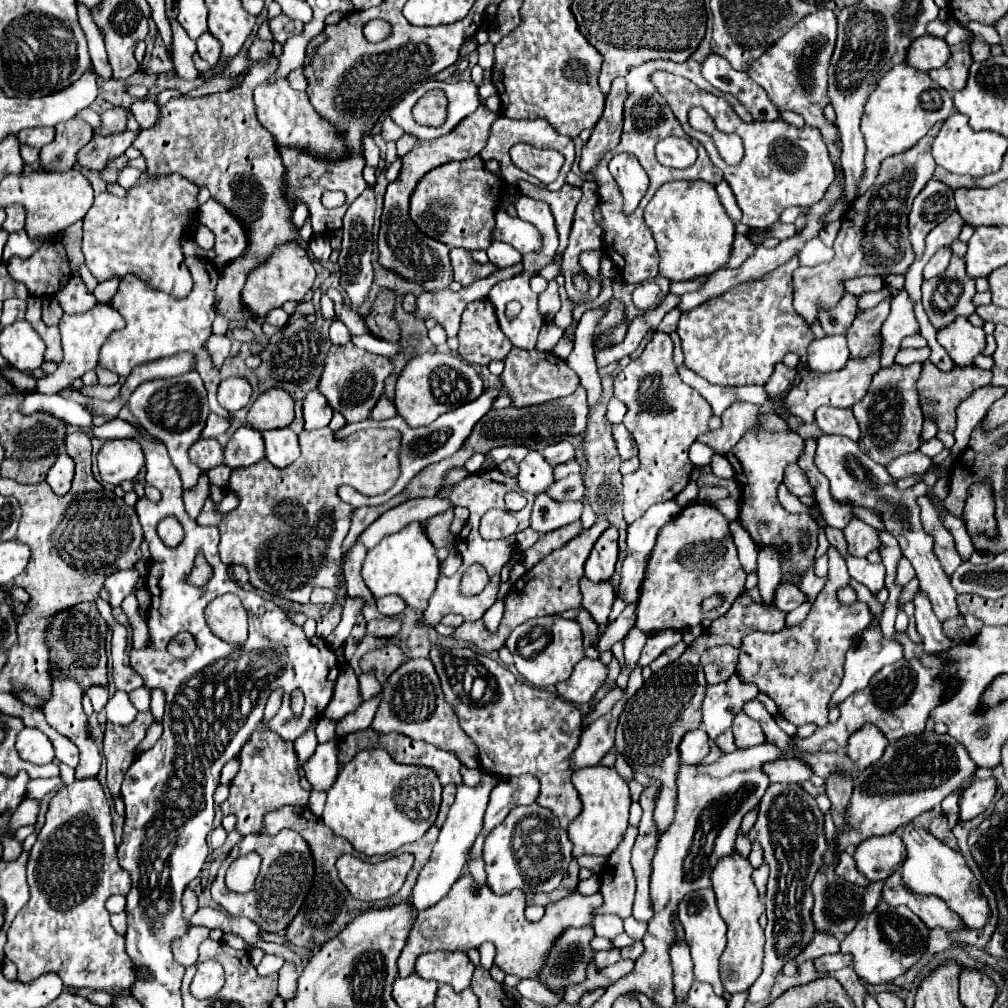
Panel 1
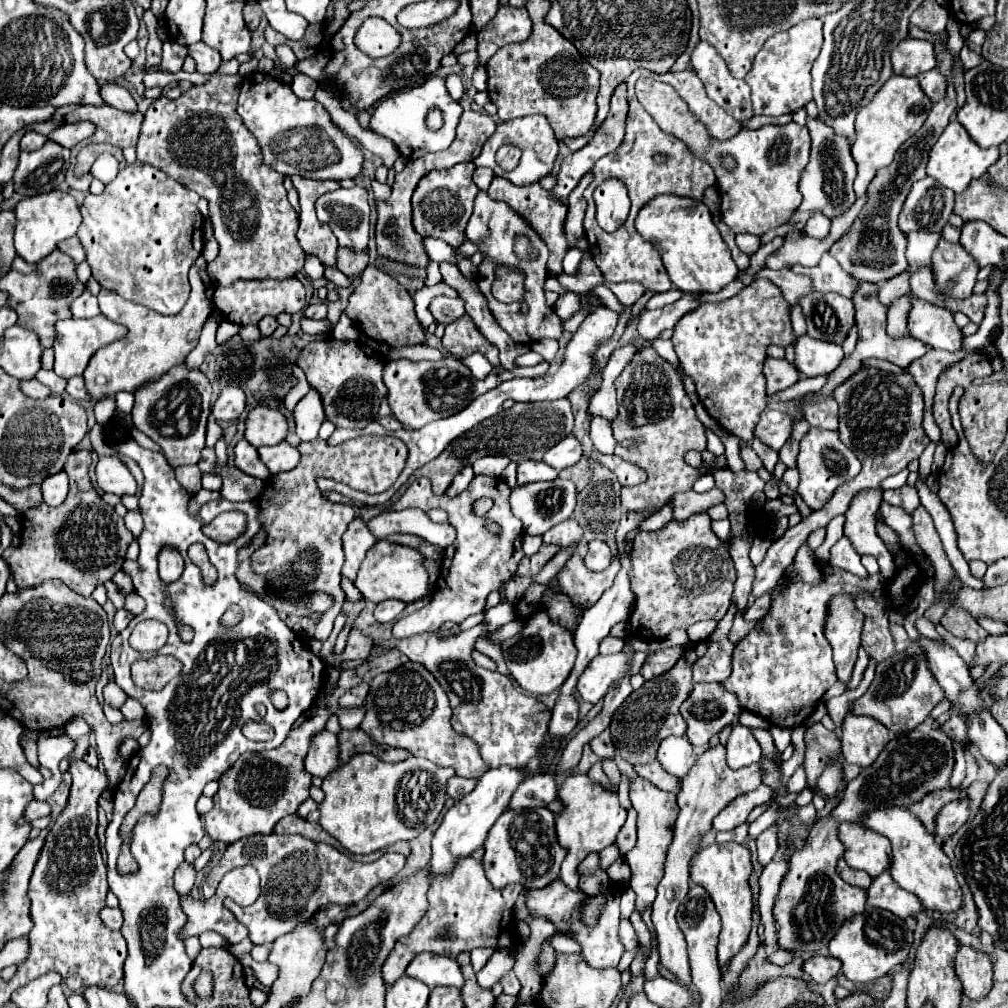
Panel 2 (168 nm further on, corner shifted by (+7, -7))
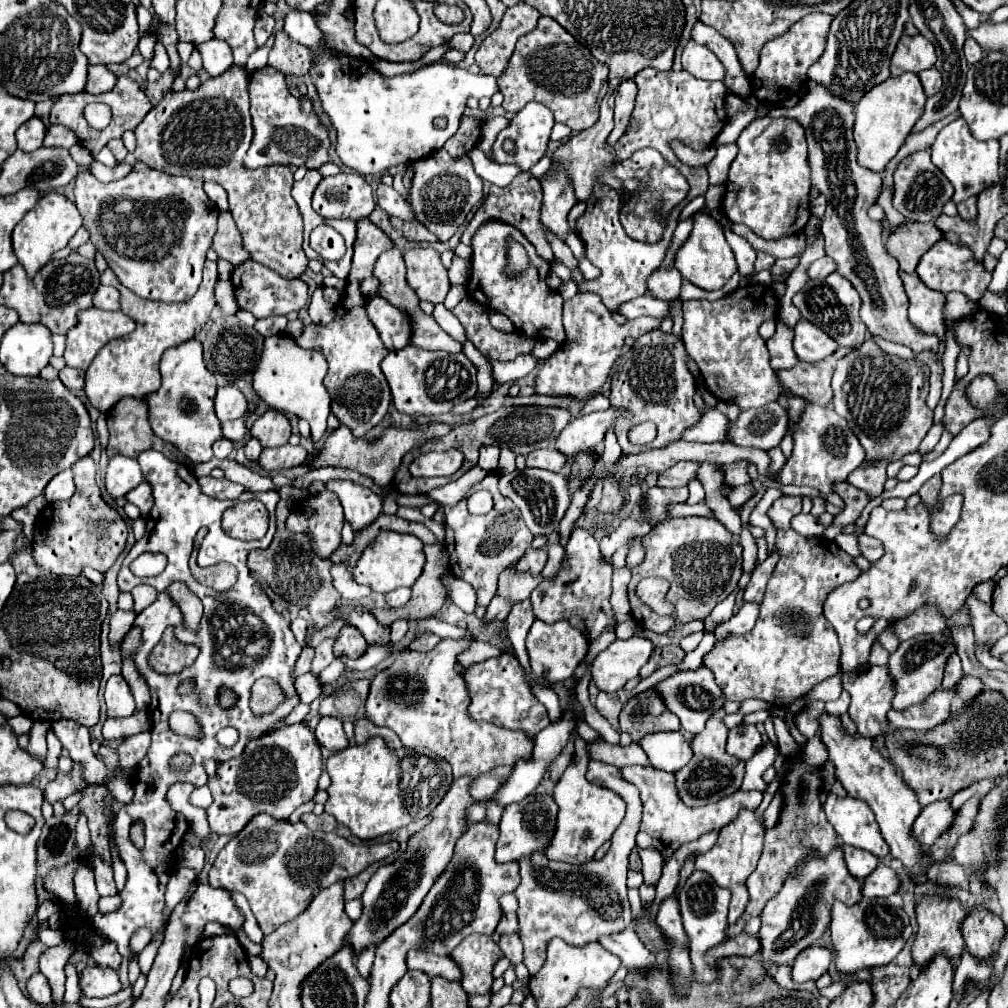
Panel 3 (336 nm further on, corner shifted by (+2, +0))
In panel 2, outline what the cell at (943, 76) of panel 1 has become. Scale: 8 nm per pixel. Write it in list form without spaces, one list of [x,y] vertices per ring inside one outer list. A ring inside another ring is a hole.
[[[932,69],[932,71],[926,71],[924,75],[918,77],[920,81],[920,89],[932,99],[932,101],[940,101],[944,97],[944,91],[946,91],[946,81],[942,79],[942,75]]]

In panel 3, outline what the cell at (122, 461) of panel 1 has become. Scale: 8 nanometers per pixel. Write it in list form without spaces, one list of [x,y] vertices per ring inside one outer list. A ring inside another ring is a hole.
[[[113,456],[109,460],[107,476],[105,476],[105,488],[113,498],[125,496],[139,482],[143,482],[143,476],[141,476],[141,468],[139,468],[135,458]]]

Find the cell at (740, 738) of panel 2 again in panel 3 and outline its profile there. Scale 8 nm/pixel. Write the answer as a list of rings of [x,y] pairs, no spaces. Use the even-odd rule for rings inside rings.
[[[741,724],[737,728],[729,730],[727,738],[727,752],[739,760],[749,760],[755,752],[759,752],[763,746],[761,734],[751,724]]]

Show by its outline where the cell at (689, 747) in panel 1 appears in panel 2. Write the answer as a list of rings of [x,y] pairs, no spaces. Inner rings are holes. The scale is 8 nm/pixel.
[[[666,737],[658,745],[658,763],[674,777],[682,777],[690,771],[696,755],[686,737]]]

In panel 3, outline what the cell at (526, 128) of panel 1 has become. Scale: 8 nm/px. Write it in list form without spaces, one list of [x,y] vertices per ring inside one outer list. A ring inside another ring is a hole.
[[[529,102],[521,112],[515,114],[515,118],[511,118],[509,126],[505,130],[499,132],[495,144],[493,144],[493,160],[497,164],[515,164],[519,170],[527,172],[531,166],[535,166],[547,152],[547,144],[549,144],[549,138],[551,138],[551,130],[553,130],[553,114],[549,108],[545,108],[545,104],[537,104],[537,102]],[[505,140],[513,140],[517,144],[517,154],[515,156],[509,156],[505,150],[503,150],[503,142]]]

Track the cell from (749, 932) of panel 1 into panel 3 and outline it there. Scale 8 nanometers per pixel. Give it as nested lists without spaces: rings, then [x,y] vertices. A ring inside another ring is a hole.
[[[741,810],[737,820],[733,820],[725,828],[721,828],[717,844],[709,852],[703,852],[695,858],[695,870],[711,874],[711,878],[717,882],[717,886],[731,890],[729,924],[735,924],[745,914],[745,908],[749,904],[749,892],[745,888],[745,880],[751,876],[751,872],[753,872],[753,868],[761,856],[763,834],[765,832],[763,832],[759,820],[755,818],[755,814],[749,810]]]

